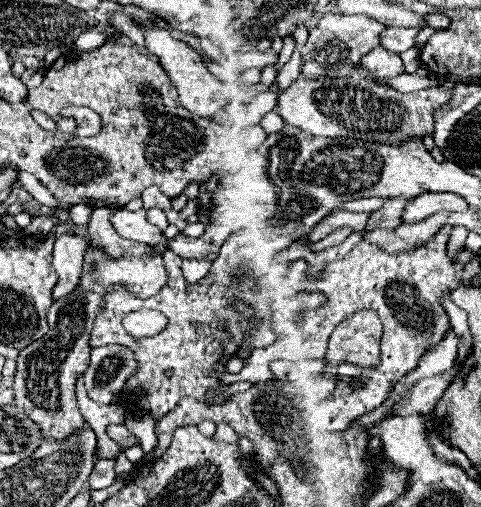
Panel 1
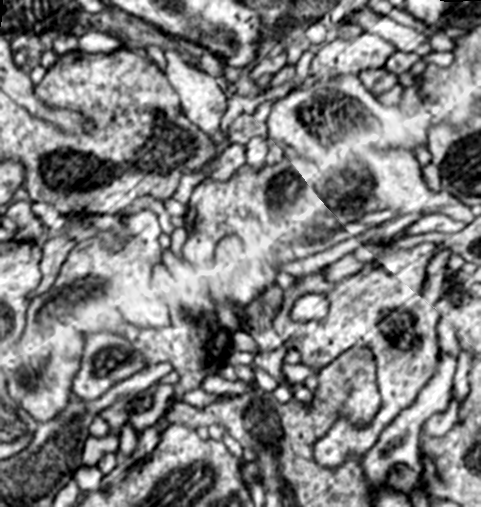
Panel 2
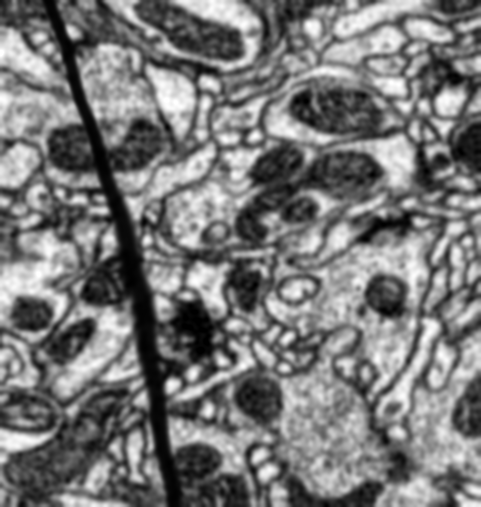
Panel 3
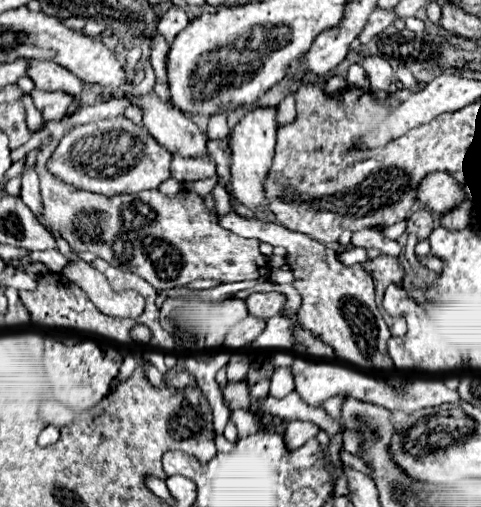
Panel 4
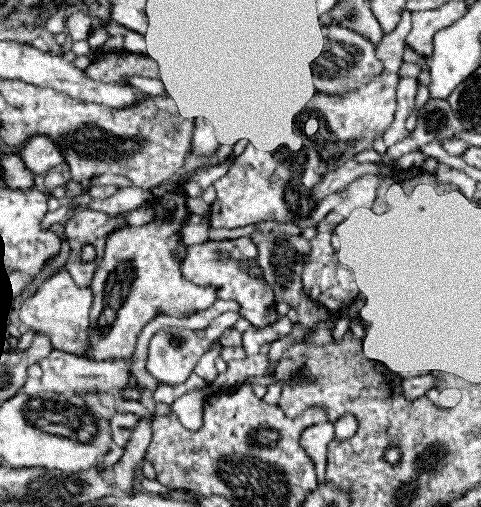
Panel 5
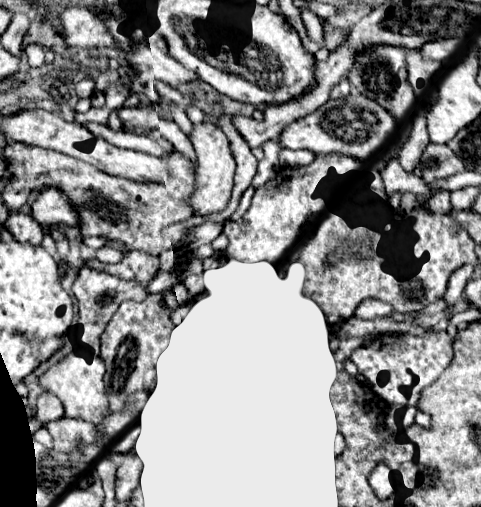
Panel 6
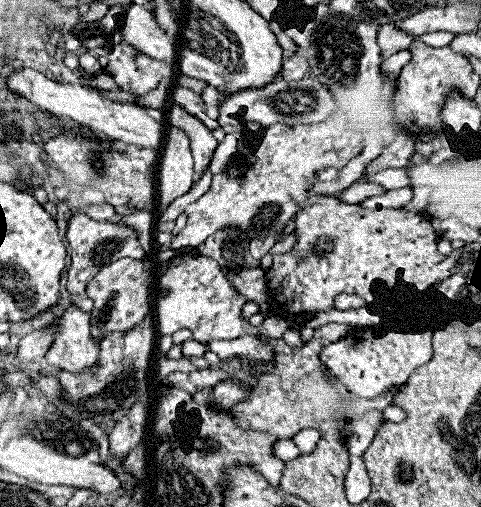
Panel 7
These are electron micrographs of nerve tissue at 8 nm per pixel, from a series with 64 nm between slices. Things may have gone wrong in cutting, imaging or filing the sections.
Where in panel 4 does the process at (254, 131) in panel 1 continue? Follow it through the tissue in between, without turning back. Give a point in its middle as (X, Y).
(201, 188)

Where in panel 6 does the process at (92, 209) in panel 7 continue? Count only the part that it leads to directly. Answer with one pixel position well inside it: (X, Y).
(107, 256)

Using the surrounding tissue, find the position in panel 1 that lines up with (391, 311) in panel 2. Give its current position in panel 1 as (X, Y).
(389, 277)

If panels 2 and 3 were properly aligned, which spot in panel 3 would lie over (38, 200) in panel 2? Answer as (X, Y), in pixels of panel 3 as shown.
(53, 183)

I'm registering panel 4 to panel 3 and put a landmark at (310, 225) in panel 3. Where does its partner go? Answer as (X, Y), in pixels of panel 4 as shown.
(119, 271)

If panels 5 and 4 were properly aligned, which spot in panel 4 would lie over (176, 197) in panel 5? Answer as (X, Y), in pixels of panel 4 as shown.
(303, 251)

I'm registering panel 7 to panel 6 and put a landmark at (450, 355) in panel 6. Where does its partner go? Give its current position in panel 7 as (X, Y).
(424, 352)

